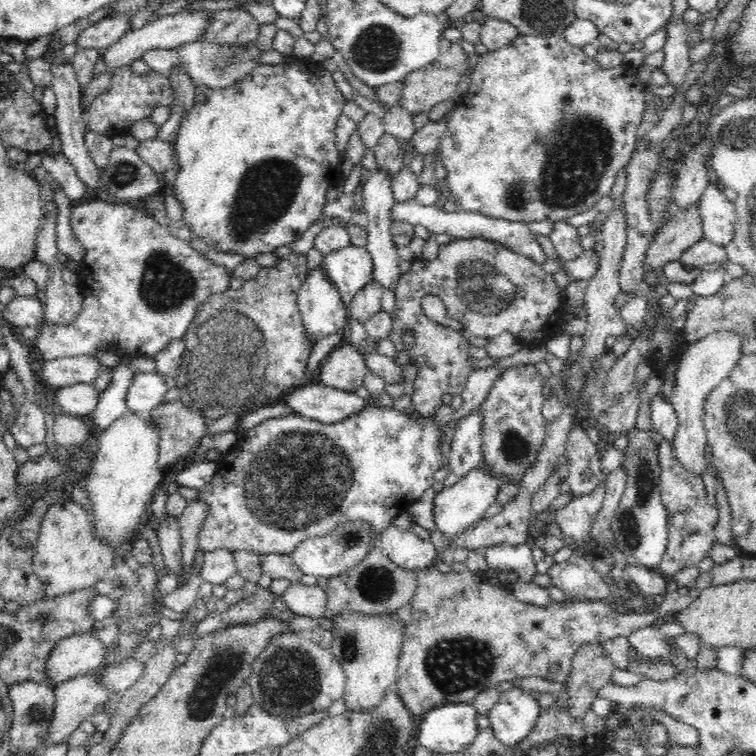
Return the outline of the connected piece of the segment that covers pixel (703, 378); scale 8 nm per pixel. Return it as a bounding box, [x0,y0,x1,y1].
[672,331,742,476]

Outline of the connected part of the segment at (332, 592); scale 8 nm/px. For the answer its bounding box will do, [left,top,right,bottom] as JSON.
[316,545,417,620]

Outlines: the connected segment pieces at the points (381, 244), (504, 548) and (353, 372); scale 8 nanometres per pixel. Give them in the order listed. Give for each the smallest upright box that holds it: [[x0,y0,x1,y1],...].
[[363,168,401,290],[486,543,536,582],[320,344,368,392]]

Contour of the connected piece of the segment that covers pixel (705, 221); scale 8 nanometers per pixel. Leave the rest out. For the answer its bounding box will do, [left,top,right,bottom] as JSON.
[700,180,737,246]

